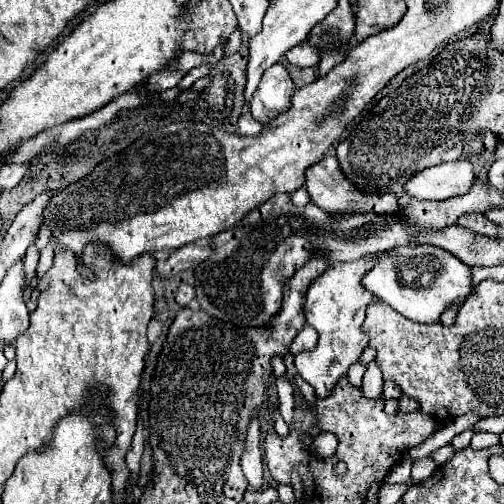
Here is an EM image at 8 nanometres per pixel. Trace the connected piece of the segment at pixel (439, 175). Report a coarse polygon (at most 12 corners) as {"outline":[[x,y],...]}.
{"outline":[[467,157],[427,167],[405,185],[409,197],[443,201],[475,183]]}

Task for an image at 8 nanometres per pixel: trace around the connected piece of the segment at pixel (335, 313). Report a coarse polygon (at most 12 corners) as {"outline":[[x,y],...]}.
{"outline":[[371,257],[333,263],[305,297],[317,329],[295,355],[317,399],[367,347],[361,325],[375,295],[359,281]]}

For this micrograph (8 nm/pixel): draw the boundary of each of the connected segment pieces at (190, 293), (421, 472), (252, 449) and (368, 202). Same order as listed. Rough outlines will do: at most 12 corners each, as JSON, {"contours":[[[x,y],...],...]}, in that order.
{"contours":[[[181,283],[175,295],[181,307],[187,307],[195,289],[189,283]],[[421,459],[411,469],[411,481],[421,483],[435,471],[433,459]],[[251,419],[241,467],[249,485],[259,491],[263,453],[259,421]],[[337,157],[305,171],[311,201],[327,213],[395,215],[401,201],[365,195]]]}

